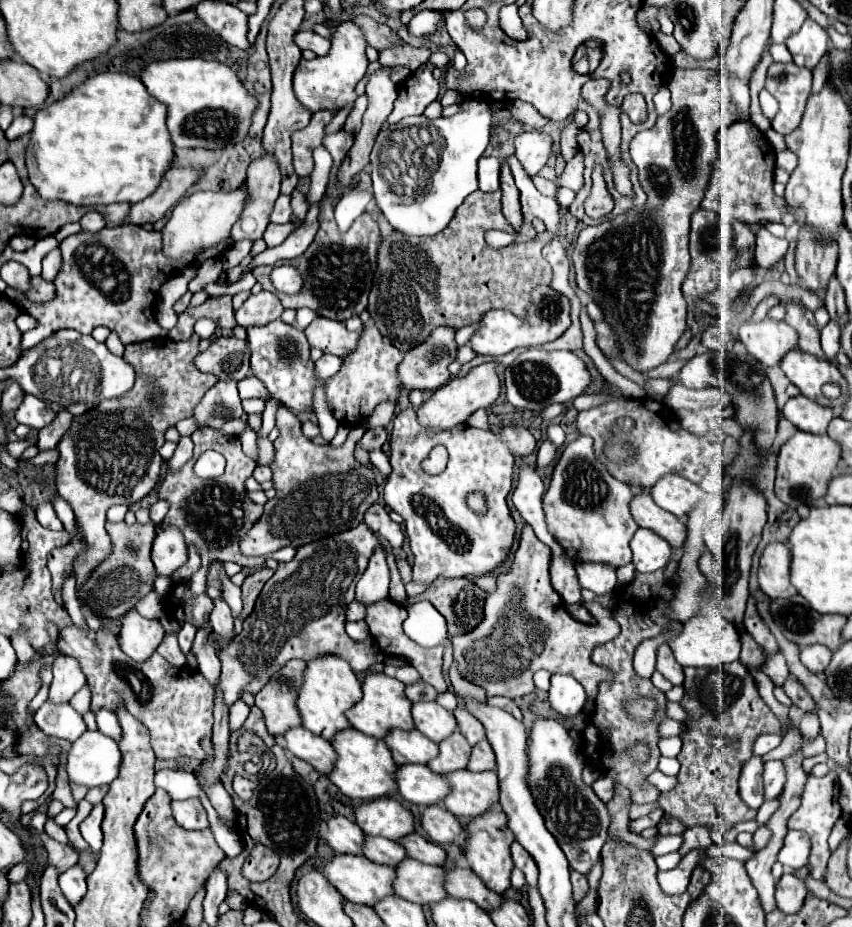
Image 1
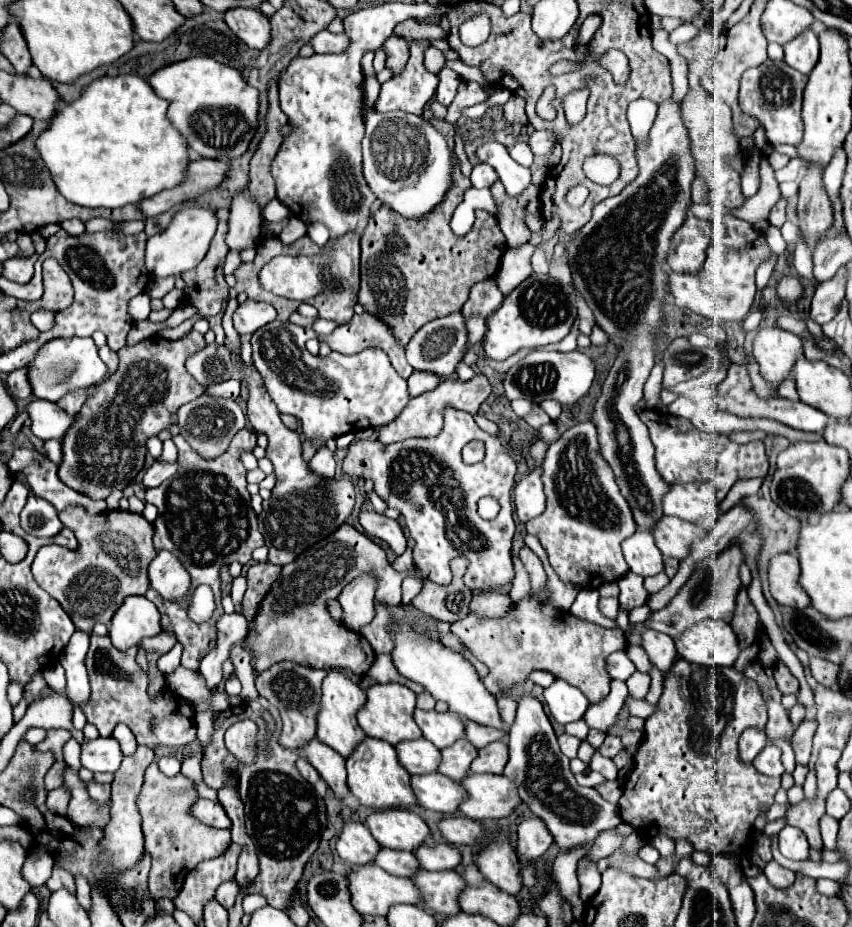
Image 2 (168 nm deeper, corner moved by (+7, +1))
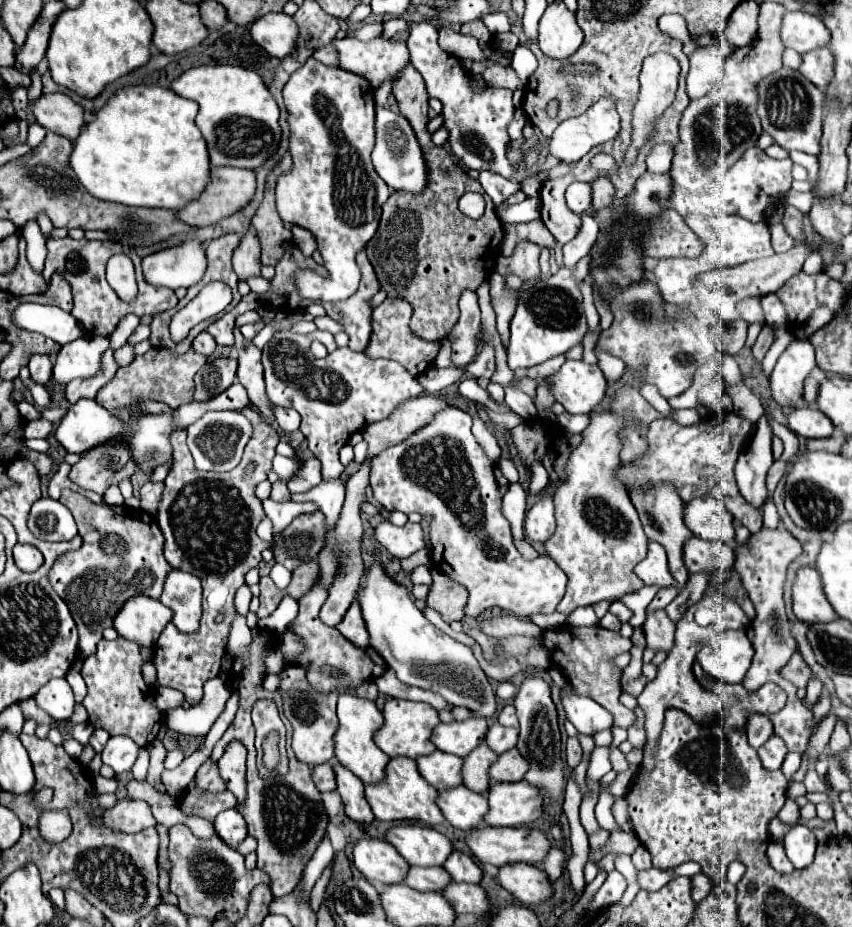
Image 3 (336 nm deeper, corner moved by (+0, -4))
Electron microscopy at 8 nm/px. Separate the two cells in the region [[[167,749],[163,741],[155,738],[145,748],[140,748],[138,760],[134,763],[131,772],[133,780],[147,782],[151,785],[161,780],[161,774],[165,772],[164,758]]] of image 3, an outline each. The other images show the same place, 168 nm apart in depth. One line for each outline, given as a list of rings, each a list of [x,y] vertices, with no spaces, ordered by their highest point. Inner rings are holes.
[[[155,738],[145,749],[149,752],[149,769],[147,774],[147,783],[154,785],[161,780],[161,774],[165,772],[164,758],[167,754],[167,749],[163,745],[163,741]]]
[[[140,748],[138,760],[134,763],[131,772],[133,780],[147,782],[147,774],[149,769],[149,752],[145,748]]]

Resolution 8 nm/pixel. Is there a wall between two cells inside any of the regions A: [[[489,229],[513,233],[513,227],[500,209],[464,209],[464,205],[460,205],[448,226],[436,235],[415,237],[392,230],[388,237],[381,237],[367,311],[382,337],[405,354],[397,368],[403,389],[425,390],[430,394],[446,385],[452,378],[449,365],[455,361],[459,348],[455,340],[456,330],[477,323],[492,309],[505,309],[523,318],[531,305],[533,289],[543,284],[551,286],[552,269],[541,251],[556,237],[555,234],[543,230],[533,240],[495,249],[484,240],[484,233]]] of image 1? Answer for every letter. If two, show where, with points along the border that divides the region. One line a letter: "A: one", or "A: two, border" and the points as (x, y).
A: two, border (456, 329), (447, 325), (438, 326), (424, 340), (404, 353)

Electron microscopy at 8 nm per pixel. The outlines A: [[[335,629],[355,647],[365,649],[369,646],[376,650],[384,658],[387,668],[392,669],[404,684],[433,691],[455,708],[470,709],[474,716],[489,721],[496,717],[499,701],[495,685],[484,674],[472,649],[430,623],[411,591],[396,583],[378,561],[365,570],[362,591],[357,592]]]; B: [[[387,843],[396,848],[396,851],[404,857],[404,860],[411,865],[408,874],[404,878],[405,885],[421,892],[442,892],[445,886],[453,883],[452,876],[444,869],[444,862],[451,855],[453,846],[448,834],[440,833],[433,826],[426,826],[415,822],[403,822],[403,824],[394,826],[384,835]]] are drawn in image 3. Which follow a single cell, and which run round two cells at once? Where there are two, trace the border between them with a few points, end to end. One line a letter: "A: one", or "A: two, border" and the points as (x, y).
A: two, border (355, 599), (359, 604), (360, 614), (364, 620), (363, 623), (367, 631), (369, 645)
B: two, border (411, 866), (427, 866), (442, 867)

